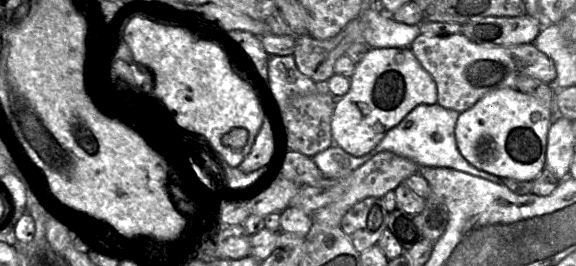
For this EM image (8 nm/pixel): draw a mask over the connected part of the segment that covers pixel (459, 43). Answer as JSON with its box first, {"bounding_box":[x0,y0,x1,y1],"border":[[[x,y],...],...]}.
{"bounding_box":[410,34,557,113],"border":[[[462,34],[447,38],[419,35],[410,46],[422,68],[428,72],[437,86],[437,103],[459,113],[471,108],[485,94],[501,89],[514,88],[519,76],[527,75],[546,84],[552,84],[557,77],[557,70],[551,58],[538,50],[533,43],[516,46],[485,46],[471,42]]]}

